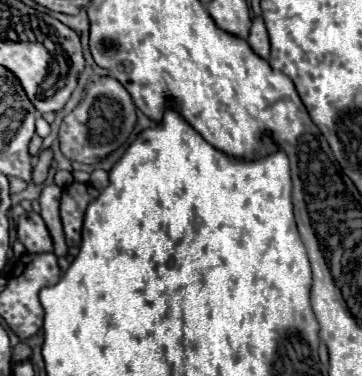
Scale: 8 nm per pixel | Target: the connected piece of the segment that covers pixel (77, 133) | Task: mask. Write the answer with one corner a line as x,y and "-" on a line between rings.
104,76
98,82
90,84
84,100
62,120
58,130
60,150
68,160
96,164
98,160
102,160
128,140
134,124
136,124
136,106
130,94
118,80

